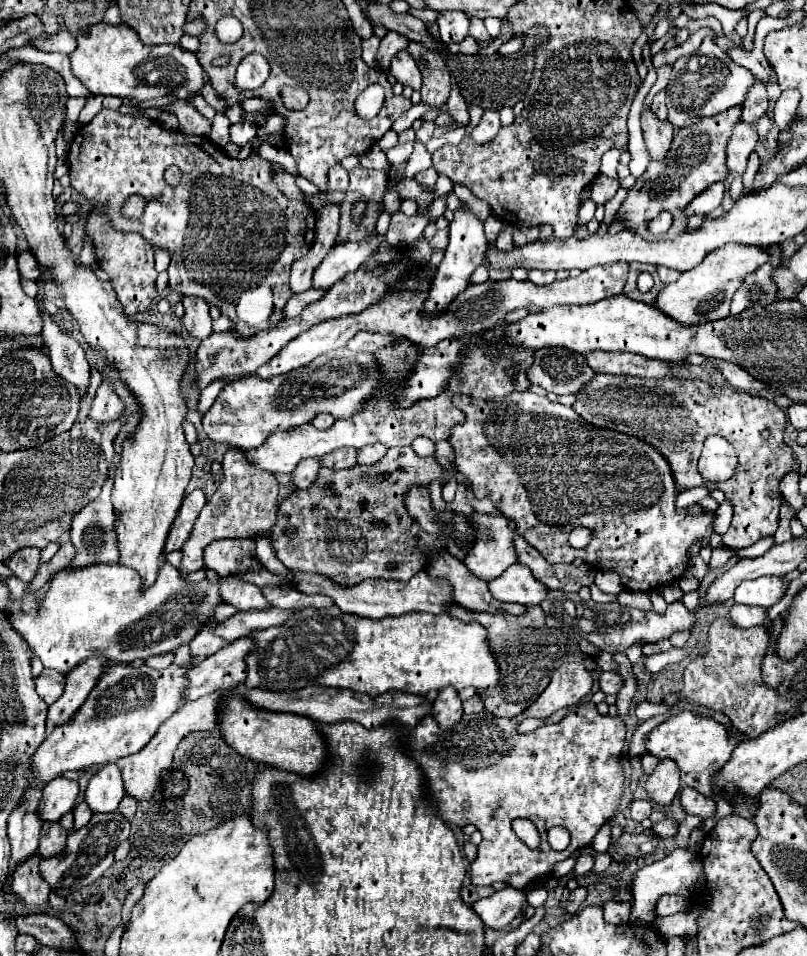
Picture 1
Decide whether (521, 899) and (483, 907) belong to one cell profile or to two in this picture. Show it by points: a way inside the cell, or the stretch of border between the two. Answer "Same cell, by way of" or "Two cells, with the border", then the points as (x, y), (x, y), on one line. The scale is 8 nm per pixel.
Same cell, by way of (503, 905)

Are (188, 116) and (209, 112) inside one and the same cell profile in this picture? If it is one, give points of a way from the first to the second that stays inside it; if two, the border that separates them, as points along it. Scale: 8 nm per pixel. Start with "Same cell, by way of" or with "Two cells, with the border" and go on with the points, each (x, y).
Two cells, with the border (186, 101), (189, 102), (192, 106), (194, 106), (194, 108), (198, 110), (198, 112), (201, 112), (203, 116), (209, 118), (209, 120), (212, 121)

